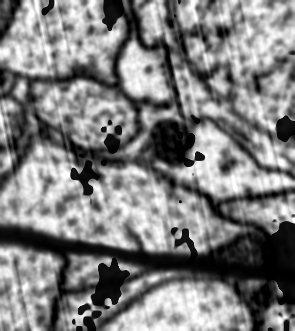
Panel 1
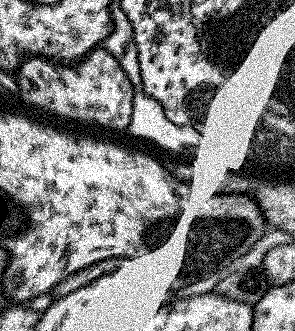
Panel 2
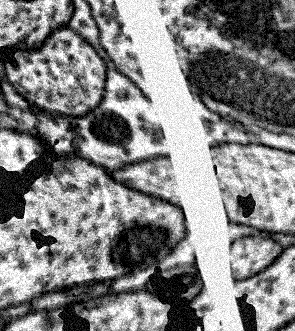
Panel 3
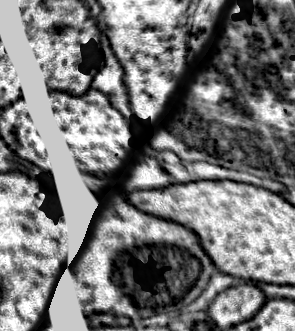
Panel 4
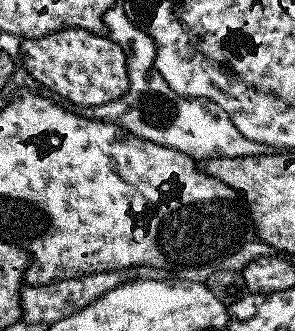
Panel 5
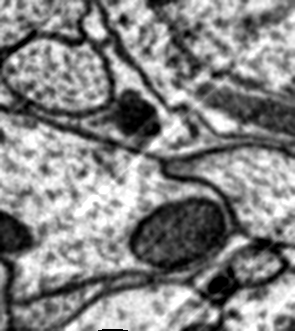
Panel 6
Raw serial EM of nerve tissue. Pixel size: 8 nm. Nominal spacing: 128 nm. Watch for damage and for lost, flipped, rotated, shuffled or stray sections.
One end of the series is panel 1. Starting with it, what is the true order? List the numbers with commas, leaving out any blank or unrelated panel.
1, 5, 6, 4, 2, 3

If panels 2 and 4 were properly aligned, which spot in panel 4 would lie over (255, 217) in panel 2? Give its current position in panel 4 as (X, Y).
(185, 260)

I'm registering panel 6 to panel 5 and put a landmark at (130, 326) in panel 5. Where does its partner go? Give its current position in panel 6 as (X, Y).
(134, 330)

